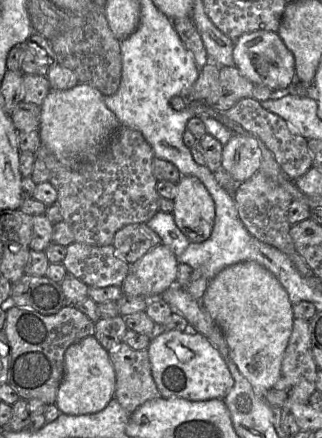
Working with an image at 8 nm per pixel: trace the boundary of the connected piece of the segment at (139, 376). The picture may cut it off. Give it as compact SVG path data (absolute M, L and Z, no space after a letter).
M122 342L109 354L116 376L114 398L128 414L145 402L162 397L152 375L148 350L134 350Z

